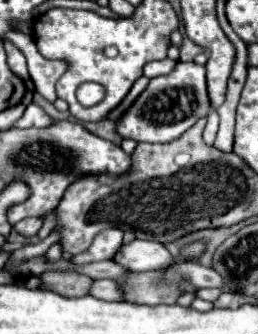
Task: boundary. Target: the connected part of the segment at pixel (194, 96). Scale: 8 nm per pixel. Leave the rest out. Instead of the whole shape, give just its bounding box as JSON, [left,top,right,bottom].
[116,62,210,142]

